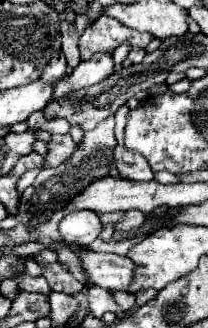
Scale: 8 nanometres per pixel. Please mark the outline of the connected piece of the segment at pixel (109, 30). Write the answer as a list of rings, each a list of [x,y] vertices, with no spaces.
[[[99,17],[83,31],[83,35],[79,37],[78,48],[81,60],[85,61],[95,53],[111,53],[121,43],[145,49],[151,39],[153,35],[127,29],[125,25],[117,23],[117,19],[113,17]]]

